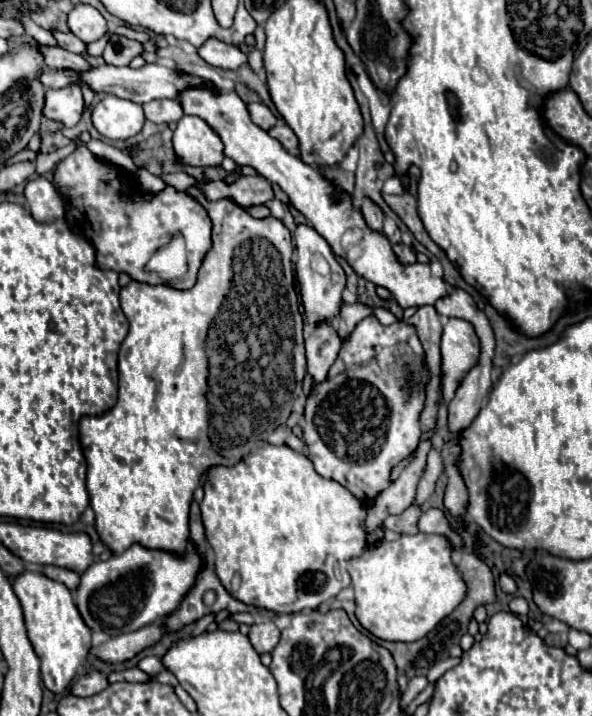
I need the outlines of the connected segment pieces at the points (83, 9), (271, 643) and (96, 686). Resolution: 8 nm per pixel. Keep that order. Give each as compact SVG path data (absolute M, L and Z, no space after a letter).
M76 5L68 15L68 27L84 43L92 43L104 37L104 33L108 31L106 19L100 15L98 9L90 5Z
M260 621L250 627L248 637L250 637L250 643L256 649L256 653L264 655L264 653L272 653L272 649L278 645L280 631L272 621Z
M90 671L86 675L82 675L70 689L70 695L74 697L90 697L100 693L102 689L108 687L108 681L104 675L100 675L98 671Z

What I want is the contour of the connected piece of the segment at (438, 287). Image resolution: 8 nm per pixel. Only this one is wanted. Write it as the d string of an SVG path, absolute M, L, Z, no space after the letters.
M204 83L200 87L186 87L178 93L176 101L182 105L184 115L198 115L204 119L222 139L224 155L230 157L236 165L250 165L260 175L264 175L270 183L278 183L290 197L292 205L314 225L314 229L328 241L332 251L344 257L350 267L372 281L374 285L386 287L402 309L408 307L424 307L434 305L438 299L448 295L446 281L442 277L434 277L430 265L414 263L402 265L396 261L396 255L388 243L388 239L380 233L374 233L364 223L362 215L354 211L350 197L342 197L340 203L332 199L330 183L310 165L302 163L300 157L290 155L276 139L272 139L264 129L252 123L246 103L234 91L226 91L214 83Z

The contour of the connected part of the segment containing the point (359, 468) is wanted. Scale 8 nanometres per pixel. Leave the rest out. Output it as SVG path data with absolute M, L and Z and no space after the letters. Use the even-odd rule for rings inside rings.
M374 315L362 319L348 341L344 341L336 363L330 367L326 381L312 387L306 401L304 443L308 457L320 477L332 479L346 487L358 501L374 501L384 489L390 487L390 473L394 465L406 459L418 445L420 421L418 415L424 407L424 387L428 371L424 367L424 351L416 337L416 331L406 321L396 321L384 327ZM384 351L396 351L398 365L380 367L378 357Z

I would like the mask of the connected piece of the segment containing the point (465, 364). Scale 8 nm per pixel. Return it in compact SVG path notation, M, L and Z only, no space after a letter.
M448 319L442 333L442 395L452 401L460 381L480 359L480 339L472 323L464 319Z

